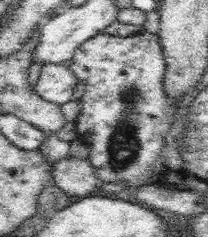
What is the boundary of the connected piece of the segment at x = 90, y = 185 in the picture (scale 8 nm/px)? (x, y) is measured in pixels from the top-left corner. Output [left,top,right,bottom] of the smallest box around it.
[52,155,99,200]

